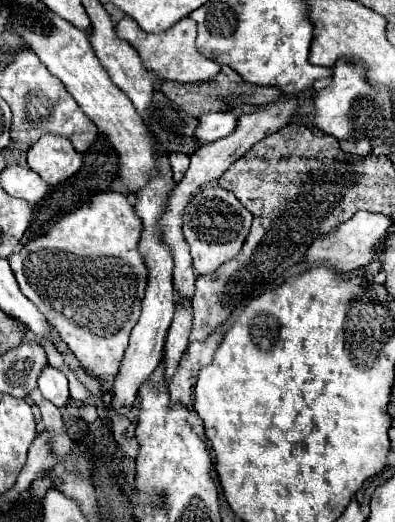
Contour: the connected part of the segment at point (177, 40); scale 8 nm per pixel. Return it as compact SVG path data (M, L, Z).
M125 16L119 24L117 24L117 36L127 40L141 56L143 64L147 66L147 70L153 70L157 74L157 78L161 80L175 80L175 82L201 82L201 80L211 80L215 78L215 74L219 74L221 64L215 60L209 60L207 56L199 54L197 46L195 46L195 38L197 38L197 26L193 18L183 18L179 20L175 26L171 26L169 30L161 32L161 34L147 34L145 30L139 28L139 24Z

